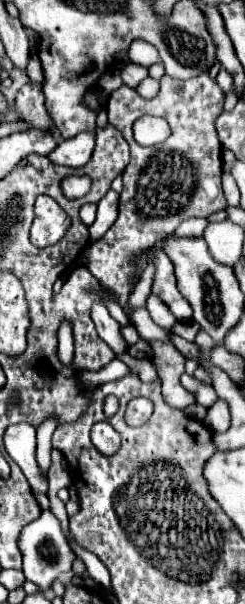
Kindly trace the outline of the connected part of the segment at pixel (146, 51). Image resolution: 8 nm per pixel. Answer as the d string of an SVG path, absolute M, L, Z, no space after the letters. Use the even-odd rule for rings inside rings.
M135 40L135 42L131 44L131 48L129 48L129 58L131 58L131 62L141 64L141 66L147 66L147 68L149 68L151 64L159 62L157 50L155 50L151 44L143 42L143 40Z

